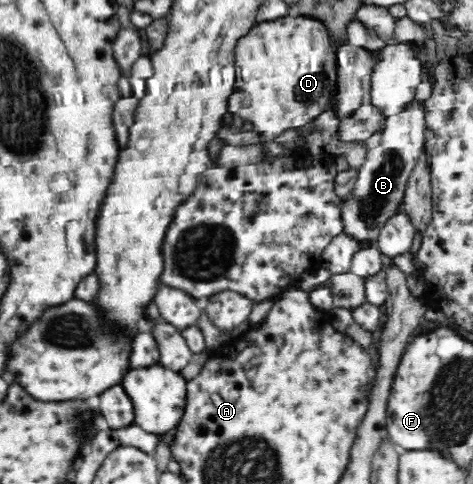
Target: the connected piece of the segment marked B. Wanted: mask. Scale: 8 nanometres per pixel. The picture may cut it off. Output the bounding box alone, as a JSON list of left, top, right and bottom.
[341,98,425,241]

